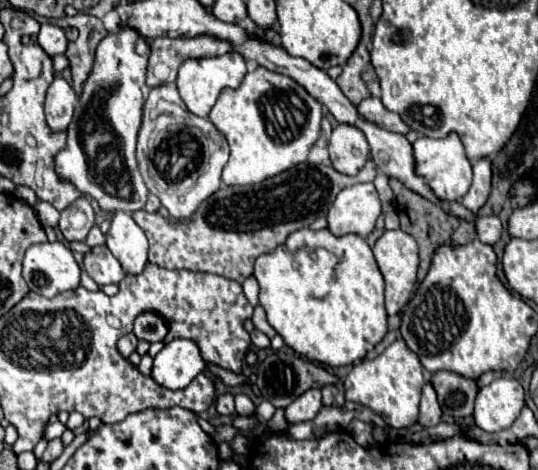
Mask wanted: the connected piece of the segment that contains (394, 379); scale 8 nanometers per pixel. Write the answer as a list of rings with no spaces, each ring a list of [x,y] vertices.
[[[403,339],[393,341],[379,357],[363,361],[351,369],[345,385],[345,399],[369,407],[373,413],[381,415],[391,427],[411,427],[417,423],[421,389],[425,385],[423,369],[419,357],[405,345]]]

